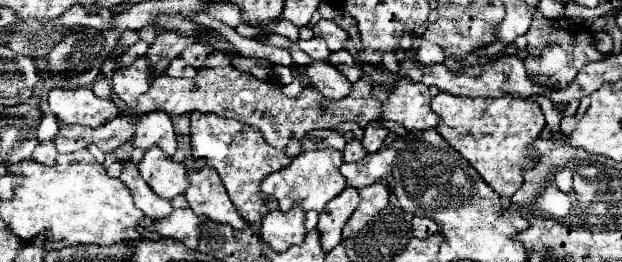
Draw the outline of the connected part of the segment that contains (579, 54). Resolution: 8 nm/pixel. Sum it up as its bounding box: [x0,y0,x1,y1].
[525,17,605,89]

